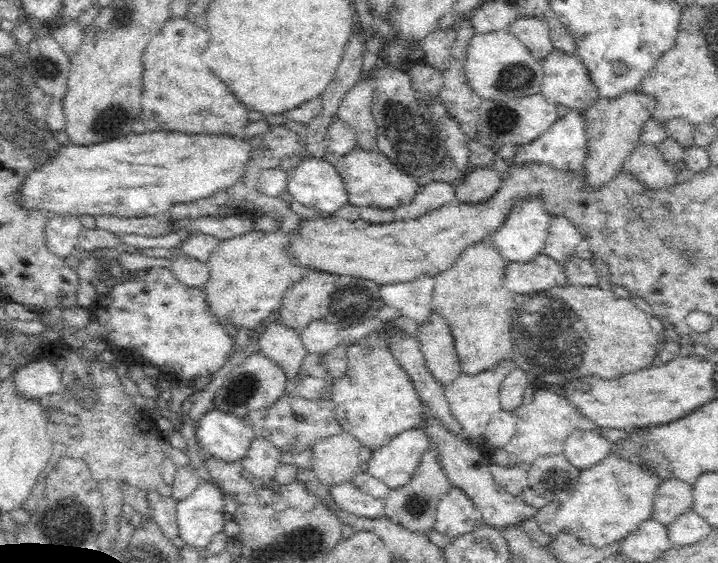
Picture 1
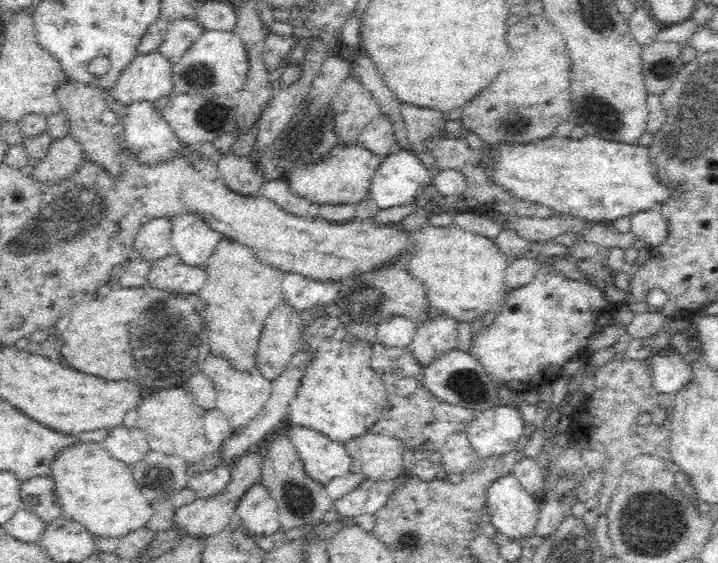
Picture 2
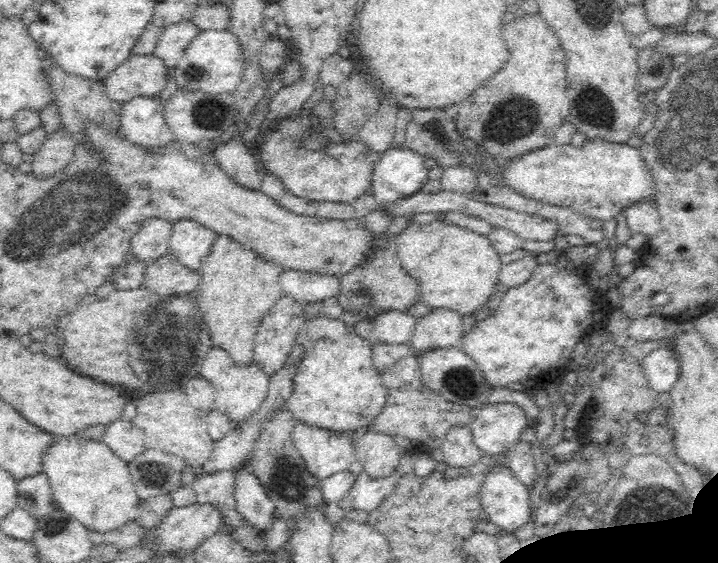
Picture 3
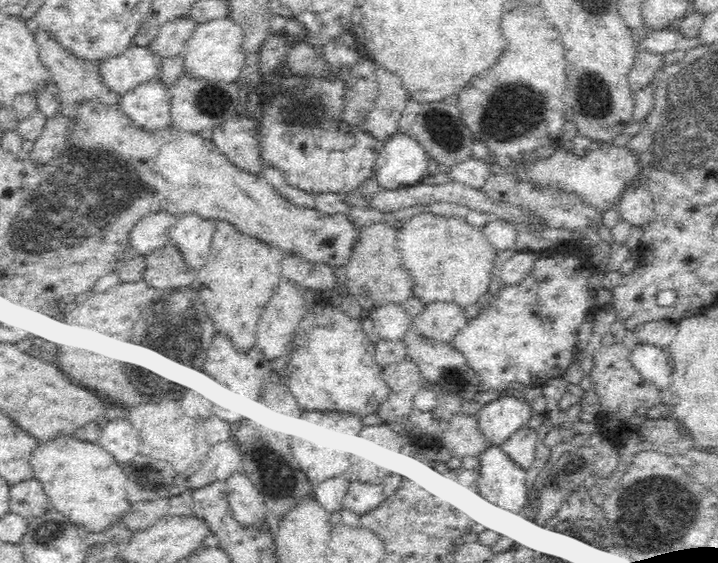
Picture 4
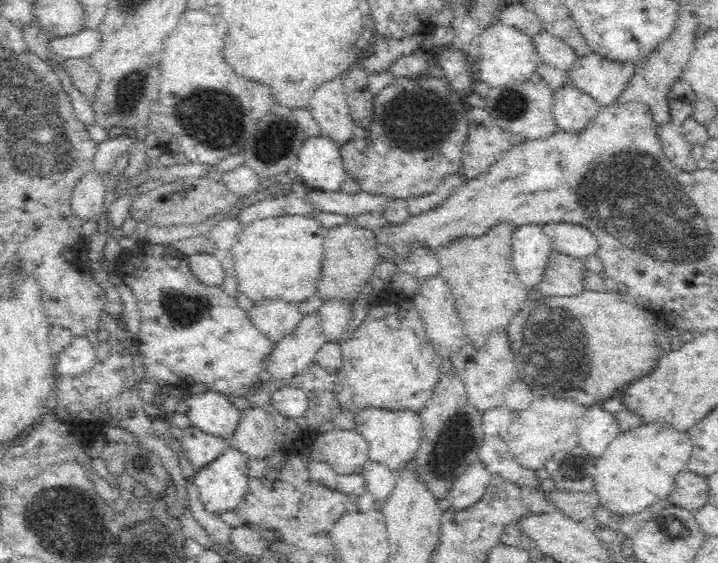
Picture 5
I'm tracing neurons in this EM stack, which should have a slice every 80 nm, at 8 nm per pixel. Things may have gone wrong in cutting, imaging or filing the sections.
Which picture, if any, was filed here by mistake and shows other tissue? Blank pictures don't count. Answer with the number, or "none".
none

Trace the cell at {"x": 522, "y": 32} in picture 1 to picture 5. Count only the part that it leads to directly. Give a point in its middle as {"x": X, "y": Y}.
{"x": 552, "y": 51}

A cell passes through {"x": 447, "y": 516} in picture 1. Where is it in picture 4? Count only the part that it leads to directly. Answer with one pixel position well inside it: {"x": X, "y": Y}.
{"x": 245, "y": 500}

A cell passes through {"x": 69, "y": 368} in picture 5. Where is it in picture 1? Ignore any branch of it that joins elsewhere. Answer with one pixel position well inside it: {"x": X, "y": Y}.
{"x": 38, "y": 379}

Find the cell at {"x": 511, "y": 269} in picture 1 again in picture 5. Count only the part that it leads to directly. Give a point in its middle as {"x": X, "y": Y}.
{"x": 565, "y": 275}

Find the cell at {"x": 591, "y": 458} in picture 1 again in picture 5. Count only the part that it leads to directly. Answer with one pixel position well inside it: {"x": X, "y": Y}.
{"x": 598, "y": 428}

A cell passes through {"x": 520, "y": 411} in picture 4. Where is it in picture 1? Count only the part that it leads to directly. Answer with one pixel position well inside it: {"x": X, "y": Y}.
{"x": 226, "y": 435}

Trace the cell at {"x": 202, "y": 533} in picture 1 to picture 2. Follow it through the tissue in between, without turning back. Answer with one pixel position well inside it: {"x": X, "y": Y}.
{"x": 513, "y": 511}

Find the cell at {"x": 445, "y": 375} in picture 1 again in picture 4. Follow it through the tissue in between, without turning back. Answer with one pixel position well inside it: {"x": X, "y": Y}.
{"x": 274, "y": 332}

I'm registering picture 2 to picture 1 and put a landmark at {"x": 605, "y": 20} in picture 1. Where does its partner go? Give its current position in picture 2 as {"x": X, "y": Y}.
{"x": 112, "y": 20}

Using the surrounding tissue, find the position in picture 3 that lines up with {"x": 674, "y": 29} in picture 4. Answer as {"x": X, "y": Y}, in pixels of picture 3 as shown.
{"x": 672, "y": 33}

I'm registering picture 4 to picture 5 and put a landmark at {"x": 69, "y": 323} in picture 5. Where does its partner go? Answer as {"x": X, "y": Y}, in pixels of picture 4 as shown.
{"x": 649, "y": 322}

